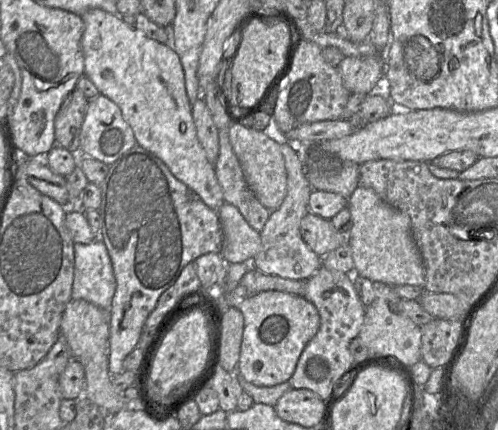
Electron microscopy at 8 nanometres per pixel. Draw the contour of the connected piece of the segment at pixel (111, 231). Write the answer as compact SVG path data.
M138 144L109 165L99 187L100 239L107 248L116 279L116 291L109 308L108 340L108 368L113 376L123 371L124 359L137 347L147 317L160 295L174 284L182 269L203 254L221 253L223 230L217 210L207 206L197 193L177 179L160 158Z

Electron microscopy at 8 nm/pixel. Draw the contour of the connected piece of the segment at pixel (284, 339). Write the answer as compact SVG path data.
M234 290L226 295L226 304L239 309L244 316L240 359L236 369L239 378L260 387L272 387L289 381L304 347L319 329L320 315L315 305L303 295L285 291L263 291L247 298L240 298L234 296Z

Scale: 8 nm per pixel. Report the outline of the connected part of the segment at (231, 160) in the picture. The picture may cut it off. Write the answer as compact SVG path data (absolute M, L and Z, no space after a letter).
M229 126L218 130L219 153L214 164L223 191L224 202L237 207L249 225L260 232L270 210L261 204L245 179L242 167L229 139Z

